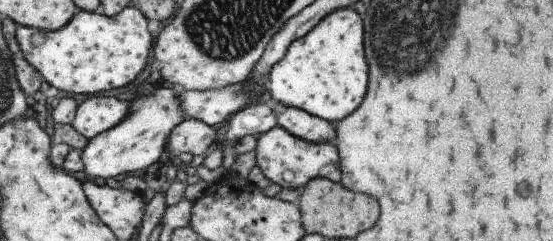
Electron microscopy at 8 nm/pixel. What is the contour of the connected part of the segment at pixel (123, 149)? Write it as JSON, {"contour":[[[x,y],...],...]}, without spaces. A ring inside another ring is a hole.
{"contour":[[[155,88],[151,94],[143,94],[140,98],[131,102],[129,113],[122,122],[117,126],[97,134],[94,138],[86,141],[85,148],[80,152],[81,160],[83,160],[83,172],[87,175],[86,180],[95,180],[96,178],[103,178],[105,181],[108,178],[114,178],[119,174],[126,174],[127,172],[133,173],[137,170],[147,169],[154,163],[157,163],[165,155],[165,144],[169,140],[171,130],[181,124],[185,118],[185,112],[177,106],[175,94],[171,88]]]}

